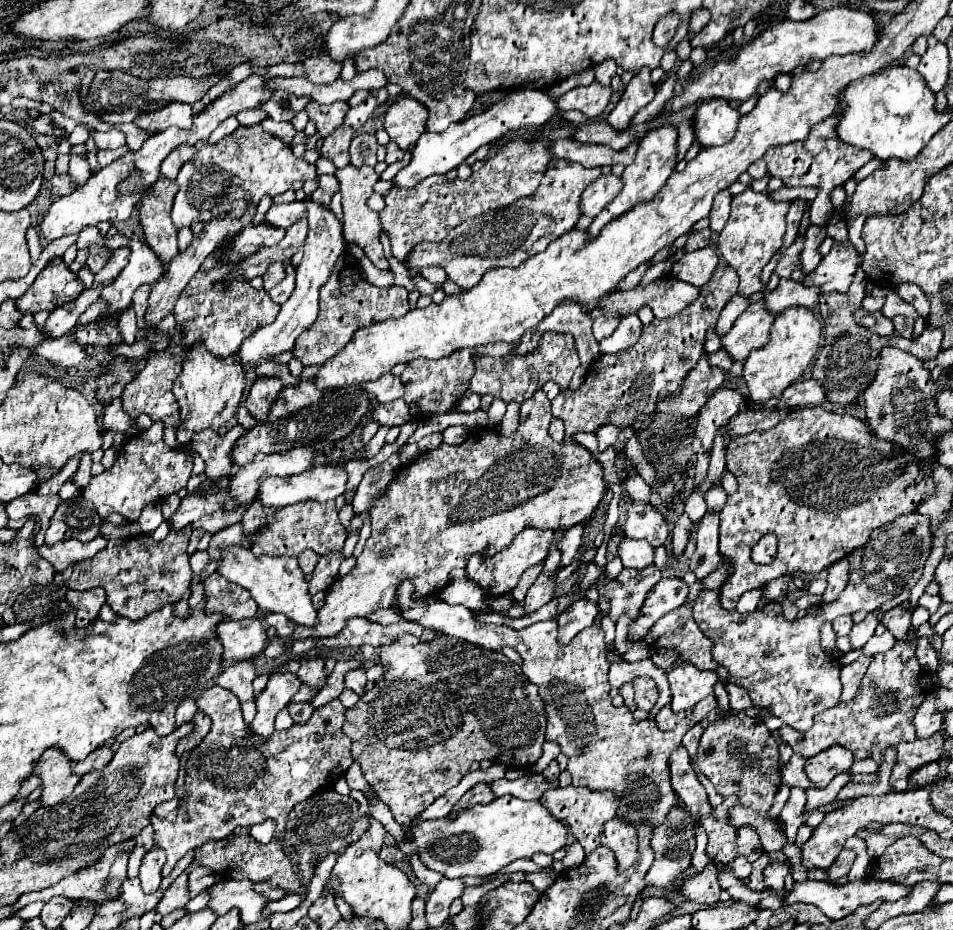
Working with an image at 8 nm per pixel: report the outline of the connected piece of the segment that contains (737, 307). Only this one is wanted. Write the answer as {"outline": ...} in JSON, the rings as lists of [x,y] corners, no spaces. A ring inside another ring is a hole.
{"outline":[[[743,295],[731,297],[731,301],[723,307],[723,311],[721,311],[721,315],[719,315],[719,321],[717,321],[717,325],[715,325],[715,333],[717,333],[719,337],[723,337],[723,335],[733,327],[735,319],[737,319],[749,305],[751,305],[749,297],[743,297]]]}

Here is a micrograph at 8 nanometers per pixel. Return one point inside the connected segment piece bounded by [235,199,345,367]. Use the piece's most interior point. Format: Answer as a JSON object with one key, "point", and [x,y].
{"point":[325,244]}

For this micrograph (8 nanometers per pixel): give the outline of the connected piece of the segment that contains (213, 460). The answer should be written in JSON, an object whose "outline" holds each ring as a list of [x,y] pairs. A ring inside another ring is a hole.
{"outline":[[[237,424],[223,438],[209,428],[194,434],[191,440],[197,441],[194,448],[199,451],[205,462],[204,472],[209,479],[216,481],[222,476],[231,474],[231,449],[244,431],[243,427]]]}

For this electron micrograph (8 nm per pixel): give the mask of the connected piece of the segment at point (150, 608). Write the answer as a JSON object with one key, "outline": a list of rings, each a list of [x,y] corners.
{"outline":[[[189,525],[183,531],[171,529],[163,541],[155,541],[149,535],[137,535],[139,549],[131,545],[127,553],[115,553],[115,557],[107,561],[107,569],[103,569],[103,581],[99,581],[99,585],[105,587],[107,603],[117,615],[137,621],[161,609],[163,605],[187,601],[189,581],[191,581],[187,543],[189,543],[191,531],[193,527]]]}

